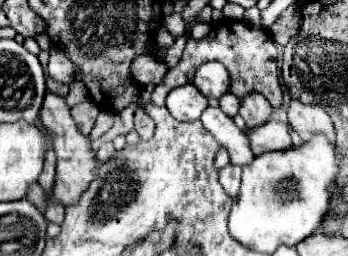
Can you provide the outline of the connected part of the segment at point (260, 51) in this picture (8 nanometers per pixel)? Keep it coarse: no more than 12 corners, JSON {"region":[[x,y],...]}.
{"region":[[223,19],[189,39],[177,67],[153,91],[165,105],[173,87],[207,61],[225,65],[229,89],[281,103],[277,51],[267,31]]}

